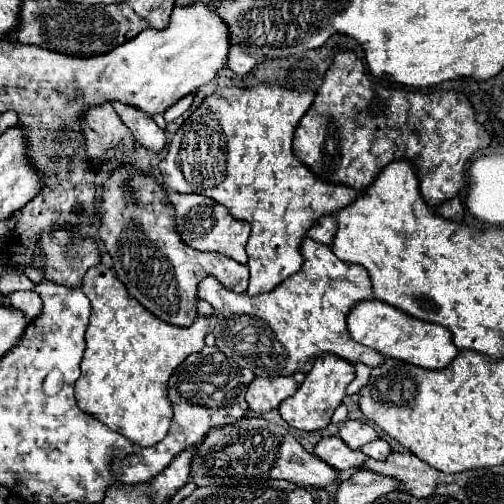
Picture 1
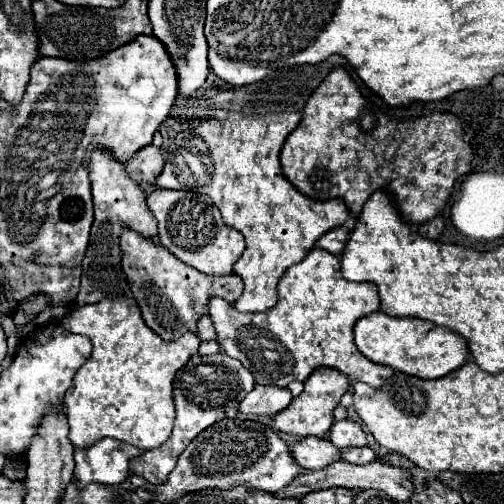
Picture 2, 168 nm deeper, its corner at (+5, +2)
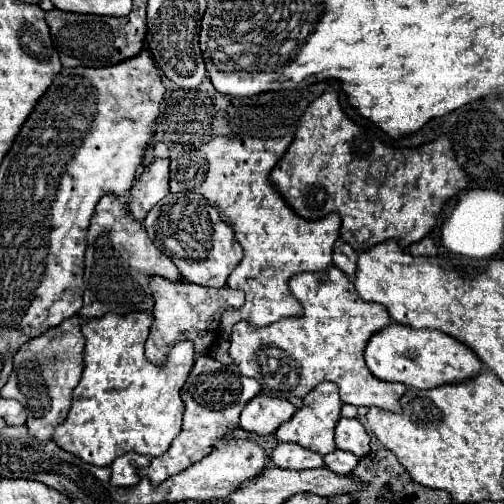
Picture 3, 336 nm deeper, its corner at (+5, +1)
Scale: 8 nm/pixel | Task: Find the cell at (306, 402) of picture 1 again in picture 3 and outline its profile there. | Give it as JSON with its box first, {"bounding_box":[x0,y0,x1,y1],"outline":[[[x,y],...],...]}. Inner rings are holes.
{"bounding_box":[276,381,342,455],"outline":[[[328,381],[320,383],[320,385],[316,385],[316,389],[312,389],[312,393],[308,393],[308,397],[304,397],[302,409],[276,431],[276,439],[284,441],[284,443],[304,445],[306,449],[310,449],[314,453],[320,453],[320,455],[332,453],[336,449],[334,427],[340,419],[340,407],[342,407],[342,401],[338,397],[336,385],[332,385]]]}

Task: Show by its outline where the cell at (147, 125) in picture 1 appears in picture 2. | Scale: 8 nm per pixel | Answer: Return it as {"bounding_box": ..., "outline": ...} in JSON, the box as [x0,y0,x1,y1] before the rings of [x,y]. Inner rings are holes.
{"bounding_box":[128,144,164,186],"outline":[[[152,144],[144,146],[144,150],[138,150],[128,160],[128,172],[132,172],[132,176],[136,176],[136,180],[140,180],[140,184],[144,186],[154,184],[154,176],[160,174],[162,166],[164,166],[164,158],[160,154],[160,148]]]}

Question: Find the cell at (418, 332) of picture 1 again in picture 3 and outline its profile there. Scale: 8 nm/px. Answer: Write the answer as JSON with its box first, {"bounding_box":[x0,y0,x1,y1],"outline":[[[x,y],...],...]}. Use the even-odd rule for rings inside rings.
{"bounding_box":[364,323,484,389],"outline":[[[390,323],[386,329],[376,333],[368,341],[364,357],[374,377],[388,383],[404,383],[412,389],[434,389],[450,383],[464,383],[484,369],[474,351],[454,337],[448,337],[442,331],[412,329],[400,323]]]}

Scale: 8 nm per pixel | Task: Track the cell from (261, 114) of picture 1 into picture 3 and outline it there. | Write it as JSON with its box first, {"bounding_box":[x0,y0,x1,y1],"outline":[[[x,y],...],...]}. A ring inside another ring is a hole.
{"bounding_box":[170,137,340,335],"outline":[[[216,137],[210,141],[210,149],[202,147],[202,155],[198,157],[198,163],[194,163],[198,167],[194,167],[194,169],[182,169],[178,165],[180,159],[176,159],[176,157],[170,159],[170,191],[172,193],[192,191],[192,193],[204,195],[208,199],[208,203],[218,209],[222,221],[234,229],[236,239],[244,249],[244,259],[230,275],[228,287],[242,289],[246,293],[246,303],[244,303],[244,307],[228,309],[222,315],[220,329],[228,335],[232,333],[232,325],[236,325],[238,321],[246,321],[246,323],[250,323],[250,327],[258,329],[258,327],[272,325],[284,317],[302,317],[302,305],[292,295],[288,281],[298,273],[306,273],[306,271],[314,273],[314,271],[324,271],[324,269],[332,267],[334,243],[340,235],[340,217],[336,217],[336,213],[332,213],[314,223],[308,223],[302,217],[296,217],[292,213],[292,209],[286,205],[286,201],[282,201],[278,191],[270,185],[270,179],[268,179],[270,171],[280,161],[280,157],[288,149],[290,141],[292,141],[290,137],[282,137],[282,139],[252,139],[252,137],[248,137],[242,141],[230,141],[226,137]]]}

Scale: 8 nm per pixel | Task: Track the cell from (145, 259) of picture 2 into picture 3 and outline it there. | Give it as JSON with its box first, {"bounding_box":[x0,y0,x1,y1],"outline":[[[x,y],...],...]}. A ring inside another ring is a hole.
{"bounding_box":[146,277,244,365],"outline":[[[152,277],[152,293],[154,293],[154,323],[150,329],[150,337],[146,341],[146,357],[156,363],[164,365],[168,359],[168,349],[180,341],[192,341],[198,355],[206,355],[208,349],[216,343],[220,317],[228,307],[242,307],[244,293],[234,289],[204,289],[202,285],[192,285],[188,281],[180,281],[180,285],[172,285],[164,281],[164,277]]]}

